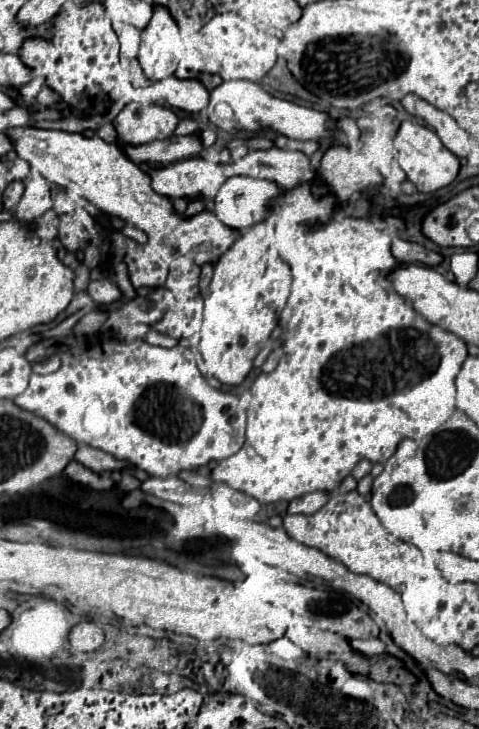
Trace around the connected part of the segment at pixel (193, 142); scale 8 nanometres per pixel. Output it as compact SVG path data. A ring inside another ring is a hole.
M193 133L193 135L185 135L185 137L169 137L169 139L163 139L163 141L153 141L153 143L147 143L147 145L127 145L125 147L125 153L131 161L135 163L143 163L143 161L149 161L149 163L173 163L173 161L181 161L181 159L187 159L187 157L195 157L199 155L203 149L203 143L201 143L201 137L199 133Z

